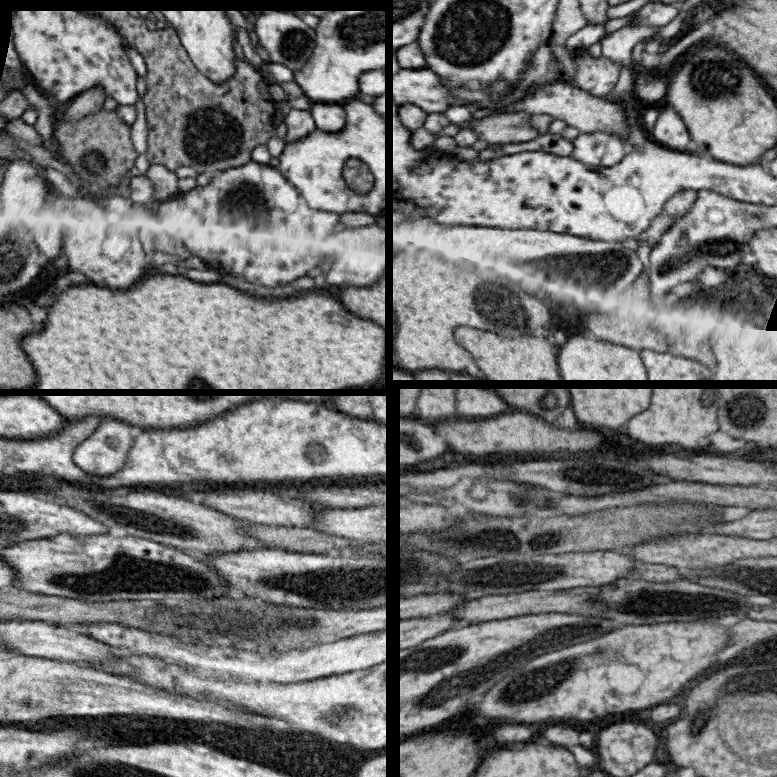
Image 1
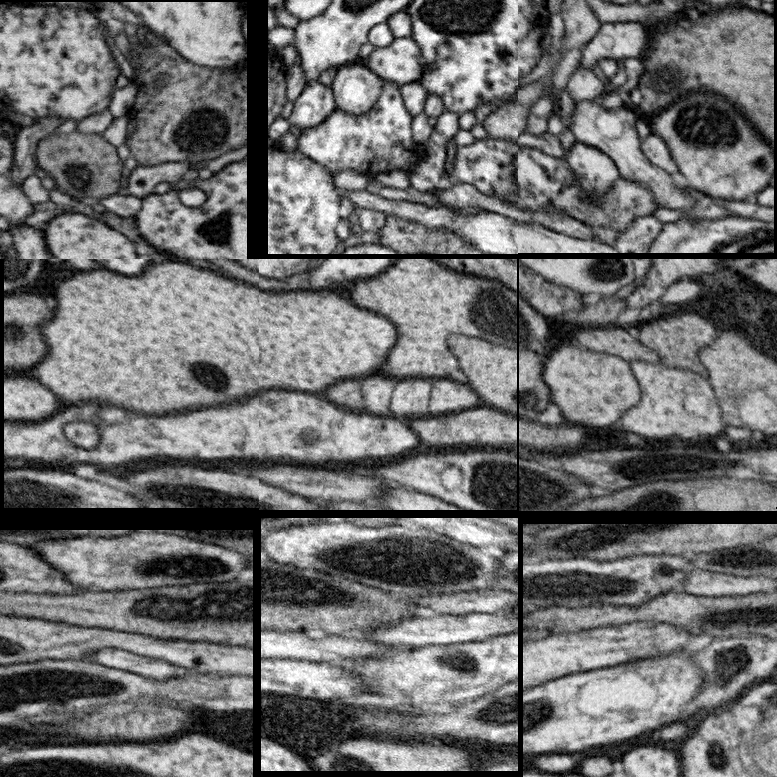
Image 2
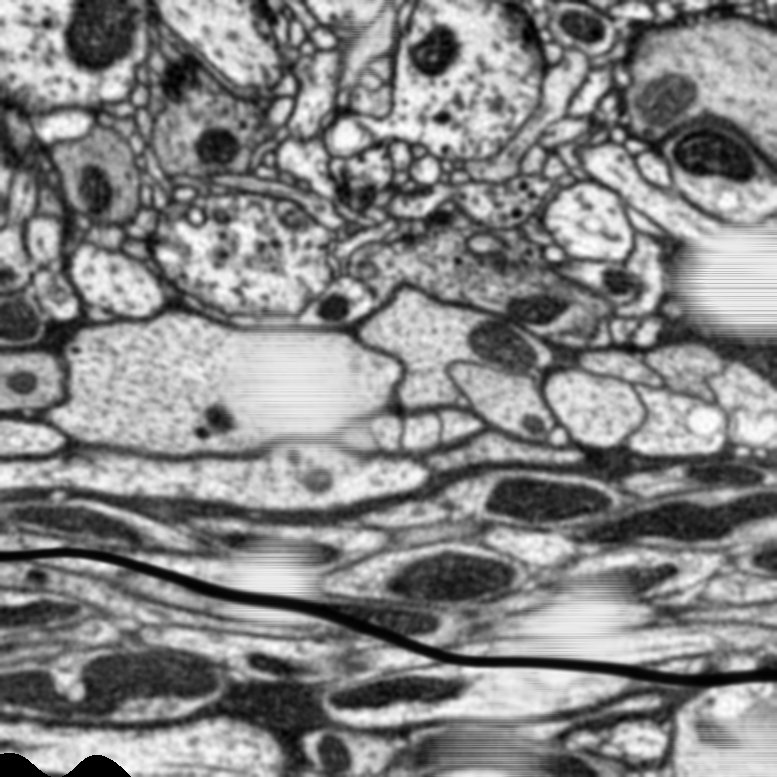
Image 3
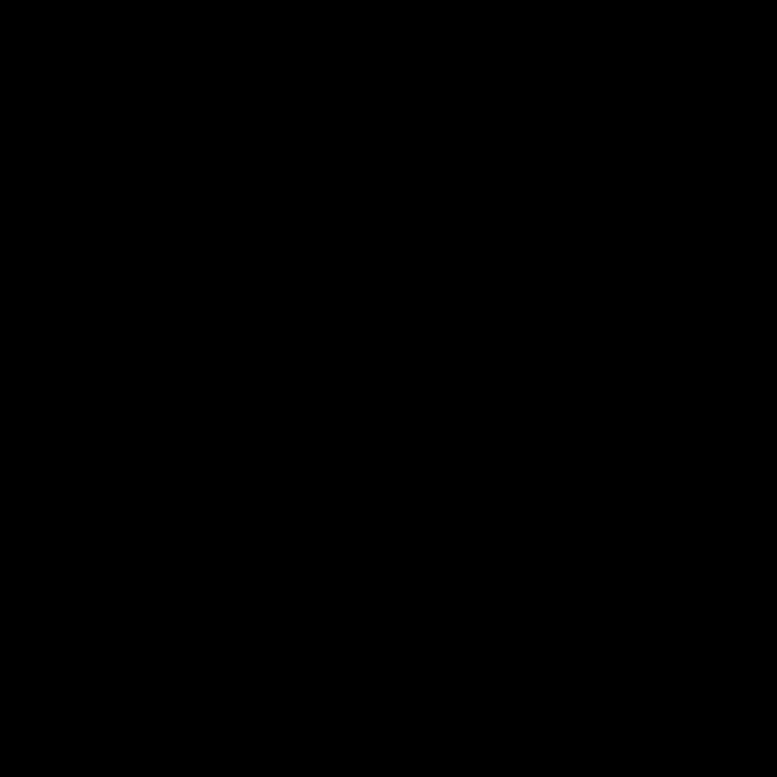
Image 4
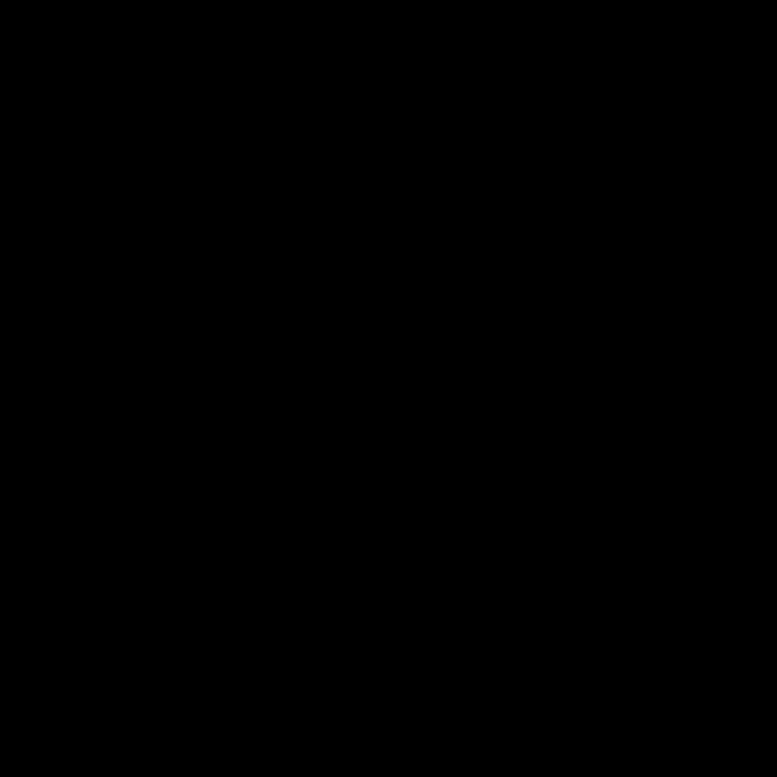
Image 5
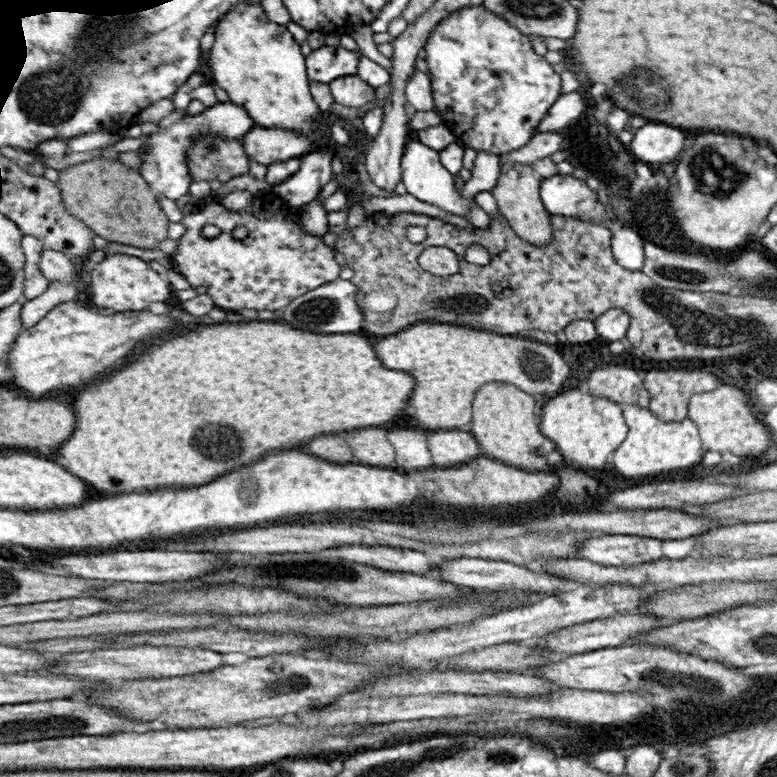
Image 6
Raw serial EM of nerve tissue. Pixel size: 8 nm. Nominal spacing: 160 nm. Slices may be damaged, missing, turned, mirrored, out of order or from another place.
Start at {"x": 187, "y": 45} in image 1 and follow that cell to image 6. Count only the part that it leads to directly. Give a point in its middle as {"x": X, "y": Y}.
{"x": 259, "y": 64}

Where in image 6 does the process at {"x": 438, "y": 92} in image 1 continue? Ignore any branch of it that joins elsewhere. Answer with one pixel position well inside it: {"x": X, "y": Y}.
{"x": 348, "y": 91}

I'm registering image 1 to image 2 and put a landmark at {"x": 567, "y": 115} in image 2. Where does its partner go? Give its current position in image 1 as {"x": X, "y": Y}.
{"x": 576, "y": 120}

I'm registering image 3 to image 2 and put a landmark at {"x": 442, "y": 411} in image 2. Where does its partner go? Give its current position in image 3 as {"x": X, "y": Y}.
{"x": 453, "y": 430}

